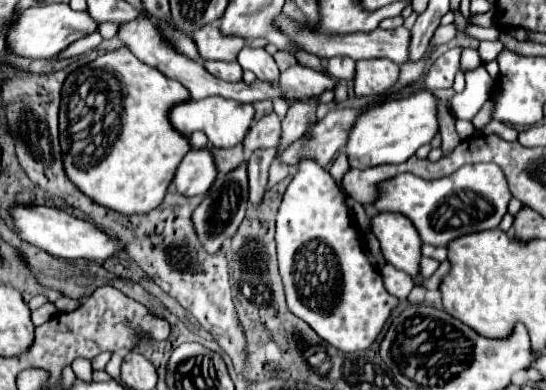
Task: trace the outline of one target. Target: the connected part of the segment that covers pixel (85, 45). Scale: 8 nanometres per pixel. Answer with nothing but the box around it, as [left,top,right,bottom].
[59,33,103,57]

